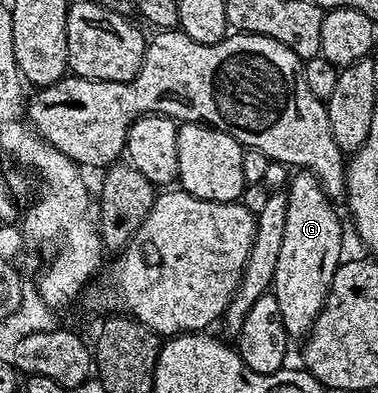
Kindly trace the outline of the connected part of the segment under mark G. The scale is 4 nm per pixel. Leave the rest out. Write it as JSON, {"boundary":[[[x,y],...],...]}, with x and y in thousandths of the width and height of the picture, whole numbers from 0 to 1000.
{"boundary":[[[817,435],[778,440],[757,494],[757,580],[749,588],[746,636],[728,672],[717,746],[735,766],[757,850],[767,863],[796,865],[841,809],[870,751],[876,712],[907,662],[907,580],[878,506],[862,499],[841,453]]]}

